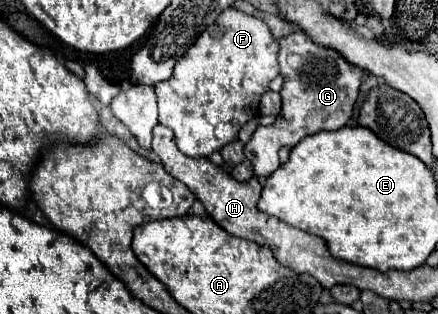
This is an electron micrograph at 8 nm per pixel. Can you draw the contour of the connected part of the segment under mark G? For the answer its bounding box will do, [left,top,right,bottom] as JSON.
[245,31,363,177]

